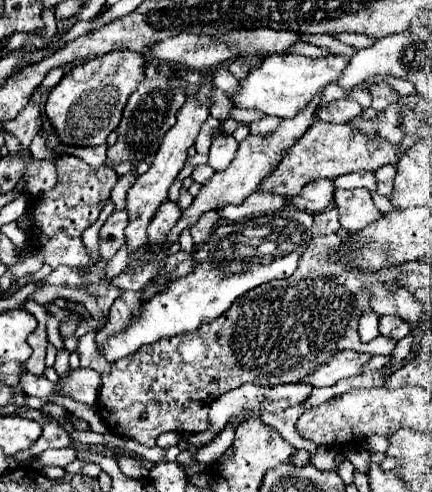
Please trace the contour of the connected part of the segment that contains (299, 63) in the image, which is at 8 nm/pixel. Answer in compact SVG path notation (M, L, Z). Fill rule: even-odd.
M297 54L269 56L253 72L249 72L243 82L239 82L241 90L239 94L231 96L231 100L239 108L257 108L269 116L293 118L301 110L305 110L307 104L317 94L321 94L325 86L337 84L347 64L349 64L347 56L335 56L335 54L325 56L325 58L307 58L307 56L297 56Z

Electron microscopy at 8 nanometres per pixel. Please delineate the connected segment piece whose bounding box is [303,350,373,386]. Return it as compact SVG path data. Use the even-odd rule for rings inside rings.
M341 350L325 368L317 368L313 376L307 376L303 382L311 386L333 386L343 378L351 378L357 374L363 374L365 364L371 360L371 354L355 352L355 350Z

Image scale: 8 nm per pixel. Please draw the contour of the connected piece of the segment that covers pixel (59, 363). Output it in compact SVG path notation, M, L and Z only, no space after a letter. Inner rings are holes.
M65 350L57 351L56 362L54 364L54 369L56 370L59 377L64 377L71 370L69 366L69 356L70 352Z

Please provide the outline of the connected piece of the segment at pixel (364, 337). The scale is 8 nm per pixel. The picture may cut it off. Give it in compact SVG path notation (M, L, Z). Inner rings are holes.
M372 309L367 310L359 319L358 333L362 342L369 342L379 336L379 317Z

